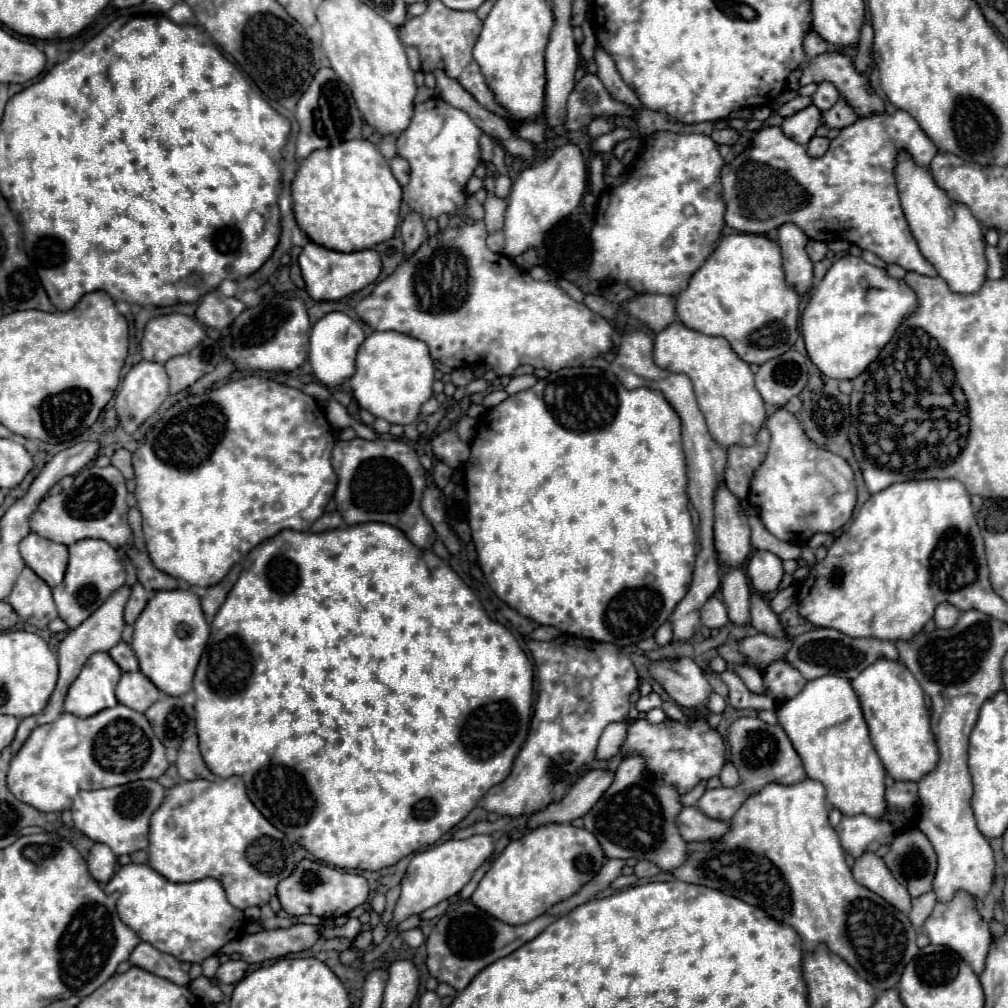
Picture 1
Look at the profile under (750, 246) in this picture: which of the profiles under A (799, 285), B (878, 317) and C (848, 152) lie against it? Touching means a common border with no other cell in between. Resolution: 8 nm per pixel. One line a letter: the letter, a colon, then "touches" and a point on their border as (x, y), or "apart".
A: touches (784, 272)
B: touches (799, 324)
C: touches (751, 233)

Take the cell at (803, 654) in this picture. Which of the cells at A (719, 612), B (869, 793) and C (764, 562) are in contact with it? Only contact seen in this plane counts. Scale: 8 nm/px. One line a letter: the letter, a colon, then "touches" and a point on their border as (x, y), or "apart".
A: apart
B: touches (830, 674)
C: apart

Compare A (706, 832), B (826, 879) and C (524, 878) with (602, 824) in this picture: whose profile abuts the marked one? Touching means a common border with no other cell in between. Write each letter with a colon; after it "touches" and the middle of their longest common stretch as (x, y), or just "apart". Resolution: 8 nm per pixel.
A: touches (679, 827)
B: touches (686, 860)
C: touches (596, 840)

